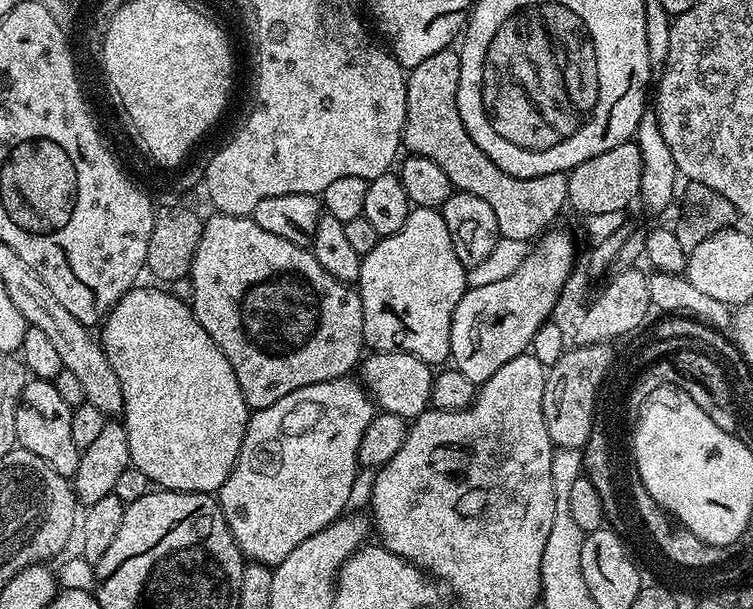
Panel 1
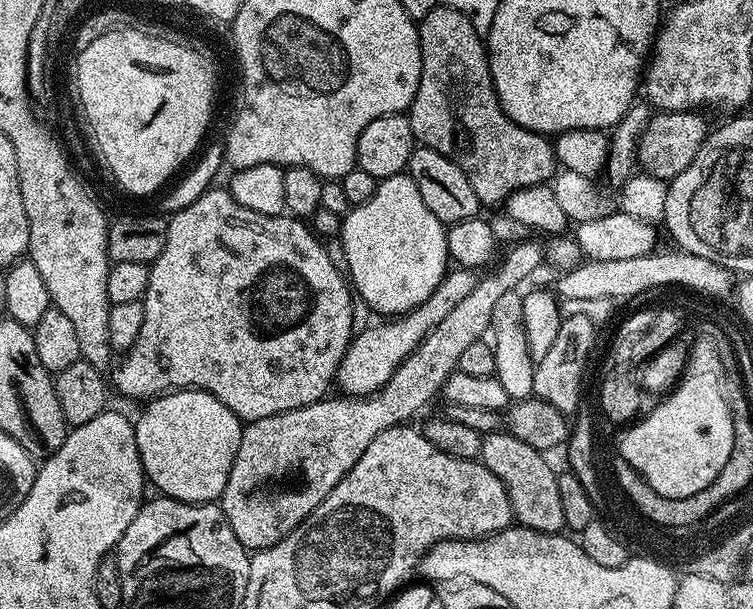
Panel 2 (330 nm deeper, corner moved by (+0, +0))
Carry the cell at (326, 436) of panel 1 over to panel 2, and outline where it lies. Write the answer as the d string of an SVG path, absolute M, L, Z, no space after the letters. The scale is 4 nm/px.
M453 267L438 290L434 290L434 294L412 312L380 322L384 324L376 324L365 332L357 331L342 358L340 369L336 371L335 383L338 388L340 384L339 391L346 396L368 396L386 386L386 382L390 382L390 378L396 373L397 366L423 342L426 334L434 330L434 326L438 326L438 322L442 322L442 318L446 318L446 314L450 314L450 310L454 310L454 306L458 306L458 302L463 302L470 295L470 290L474 290L479 281L477 269Z

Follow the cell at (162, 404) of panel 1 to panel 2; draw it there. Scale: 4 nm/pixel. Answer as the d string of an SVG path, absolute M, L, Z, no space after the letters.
M182 388L165 392L163 396L157 396L143 405L144 413L140 417L135 417L134 427L136 429L136 445L138 446L138 454L140 461L144 467L144 476L157 488L157 493L163 494L169 500L181 500L183 504L206 504L209 502L219 501L222 490L226 486L226 478L230 478L230 470L234 458L238 454L238 442L240 441L240 434L242 431L242 421L237 418L232 411L230 411L224 403L220 401L217 396L212 395L211 392L203 391L199 388Z

